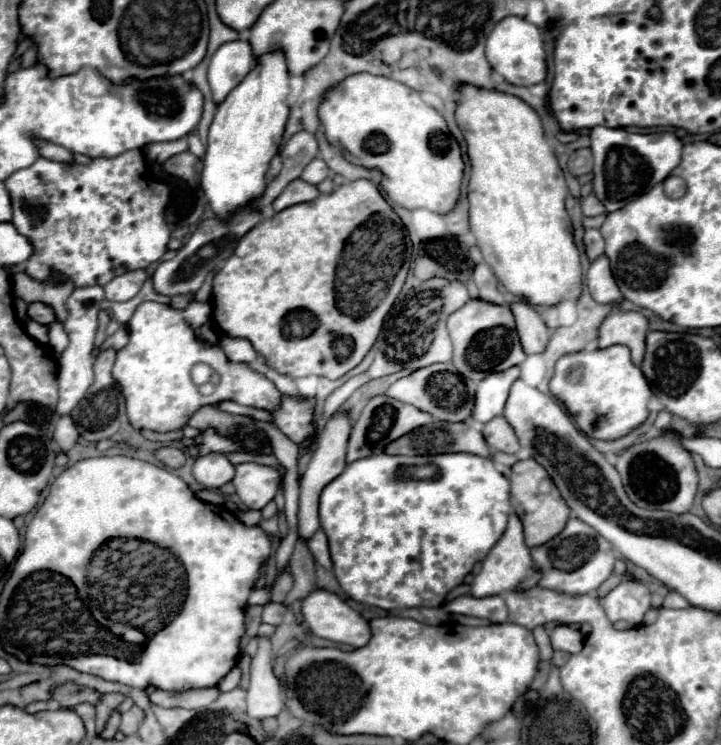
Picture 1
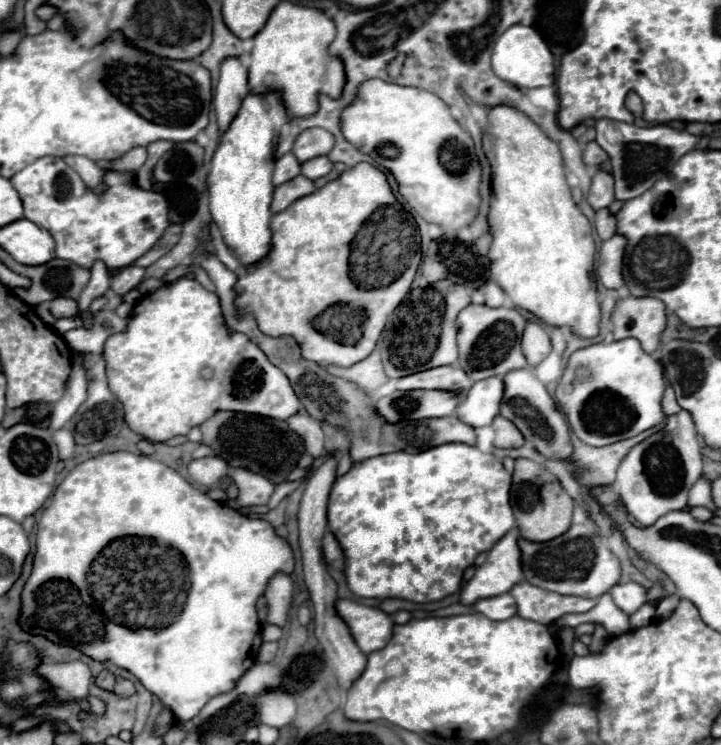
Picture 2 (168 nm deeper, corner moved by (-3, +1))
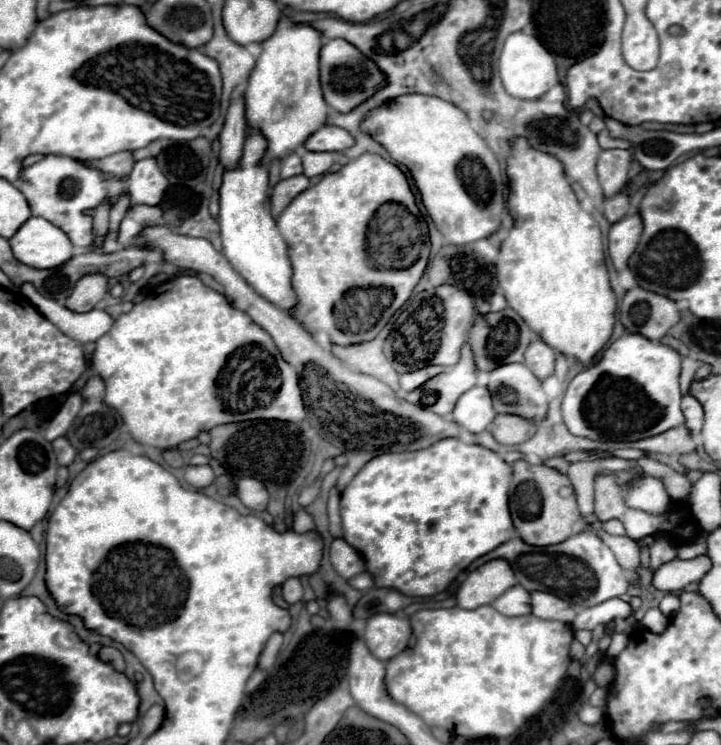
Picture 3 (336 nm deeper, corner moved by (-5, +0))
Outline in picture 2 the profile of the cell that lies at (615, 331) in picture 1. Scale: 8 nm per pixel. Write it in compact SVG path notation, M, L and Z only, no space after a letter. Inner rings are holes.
M627 296L617 302L611 322L615 340L637 338L643 350L651 354L657 350L667 326L667 310L657 298Z

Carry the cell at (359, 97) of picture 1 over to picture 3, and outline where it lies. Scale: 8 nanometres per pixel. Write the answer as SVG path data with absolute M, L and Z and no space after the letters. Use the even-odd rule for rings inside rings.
M409 93L401 95L397 99L391 99L383 103L381 107L369 111L361 119L361 131L371 135L379 145L385 147L391 161L395 165L403 165L409 169L415 187L421 195L421 203L425 205L427 215L433 219L437 229L457 245L467 245L477 239L483 239L497 231L499 217L505 209L503 199L503 177L499 161L495 159L493 151L487 147L487 143L473 131L469 125L465 113L455 107L449 101L443 101L433 95L421 95L421 93Z

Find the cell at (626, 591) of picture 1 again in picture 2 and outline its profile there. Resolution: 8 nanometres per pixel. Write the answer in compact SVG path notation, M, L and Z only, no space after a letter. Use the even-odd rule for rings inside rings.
M629 582L629 584L617 584L609 590L609 594L613 596L615 604L625 612L625 614L633 614L635 610L639 610L647 600L655 598L657 594L653 592L653 588L643 588L641 584Z

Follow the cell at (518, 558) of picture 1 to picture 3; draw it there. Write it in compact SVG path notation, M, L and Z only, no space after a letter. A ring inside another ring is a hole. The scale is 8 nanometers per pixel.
M505 559L487 561L479 569L471 571L469 577L461 583L455 595L457 605L461 609L477 609L481 605L489 605L493 599L515 585L517 579L513 579L513 571L509 571L509 563L505 563Z

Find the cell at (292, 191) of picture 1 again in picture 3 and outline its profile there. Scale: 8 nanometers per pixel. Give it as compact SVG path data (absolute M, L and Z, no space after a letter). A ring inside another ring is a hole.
M295 175L295 177L289 177L289 179L283 179L279 181L273 191L271 191L271 213L273 217L281 215L281 211L299 195L303 193L305 189L311 187L311 181L305 177L305 175Z

